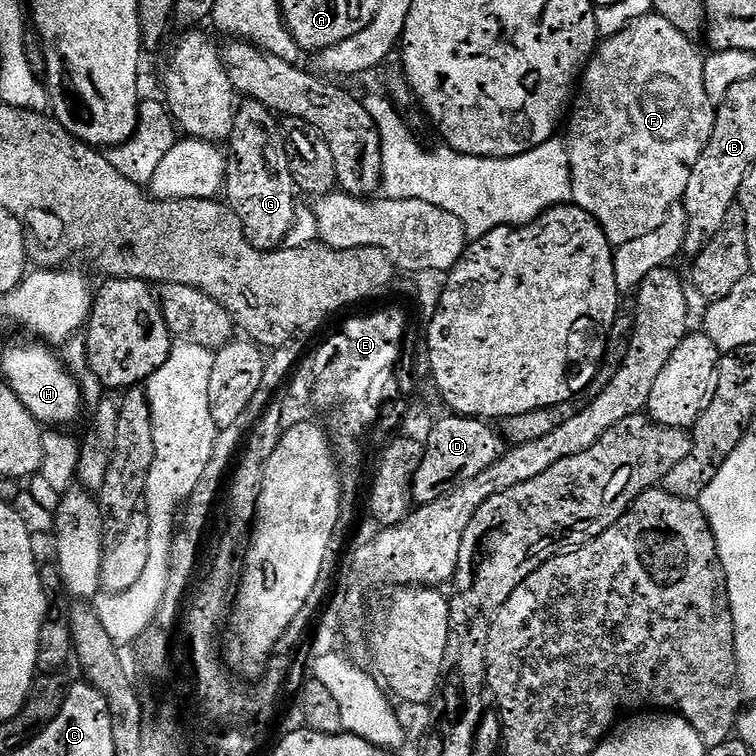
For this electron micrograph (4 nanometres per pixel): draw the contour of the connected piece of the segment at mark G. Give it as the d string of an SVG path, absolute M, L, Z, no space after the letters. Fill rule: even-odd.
M245 99L236 109L236 117L232 120L232 134L230 145L232 152L228 156L228 179L225 180L222 189L229 208L238 214L238 218L244 227L244 233L248 241L259 252L271 252L283 245L290 230L296 224L296 209L298 207L298 189L294 178L290 174L290 162L286 154L286 132L278 119L277 113L270 111L262 102Z

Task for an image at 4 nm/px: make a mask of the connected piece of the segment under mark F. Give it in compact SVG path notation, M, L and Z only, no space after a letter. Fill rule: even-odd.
M649 14L630 22L626 30L618 30L618 34L609 36L599 41L598 47L592 54L592 59L584 68L578 80L578 91L570 105L570 111L566 116L566 128L568 124L568 157L570 158L570 174L572 175L572 198L571 203L575 207L586 210L602 226L606 238L613 246L619 246L626 242L634 242L634 238L642 238L658 226L662 226L662 218L674 205L683 201L686 194L686 185L690 183L690 174L702 158L702 150L710 142L710 134L714 134L714 122L716 121L717 105L712 103L712 99L706 94L706 86L702 82L702 70L704 69L704 56L695 48L693 41L682 30L670 26L666 18Z

